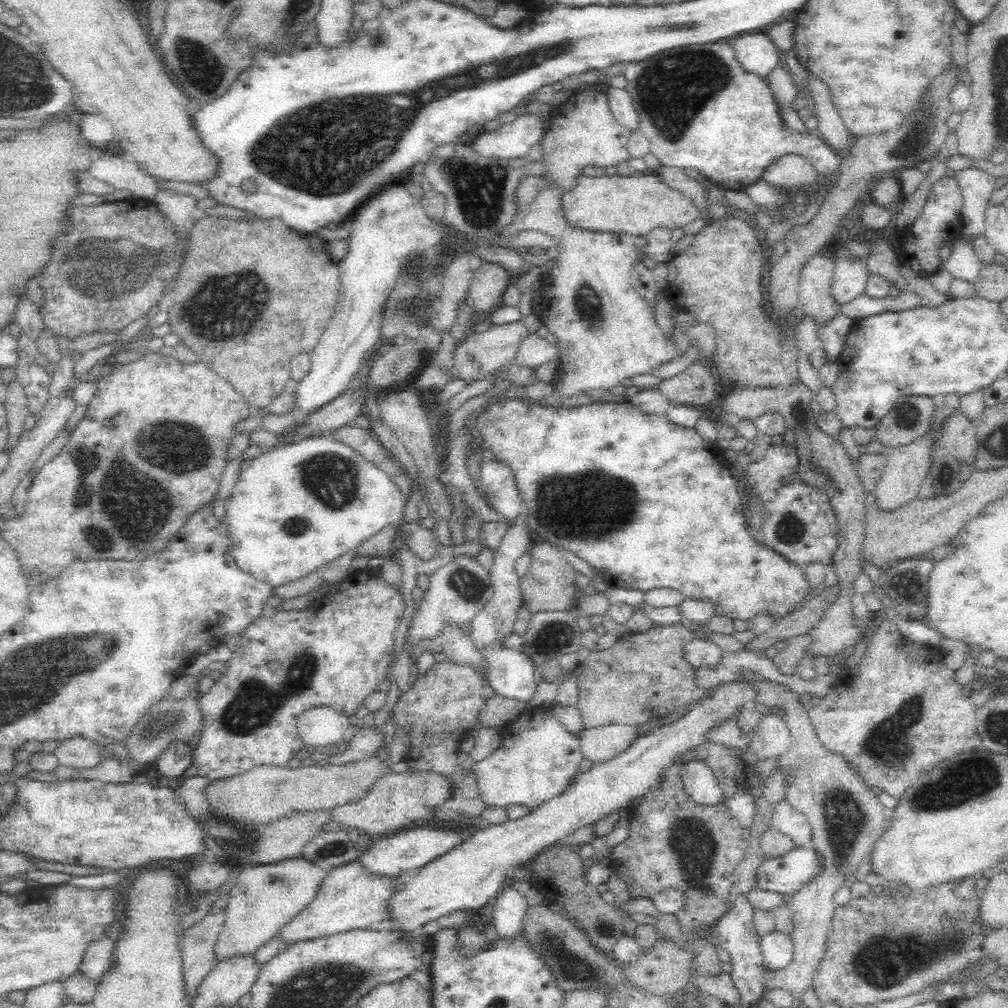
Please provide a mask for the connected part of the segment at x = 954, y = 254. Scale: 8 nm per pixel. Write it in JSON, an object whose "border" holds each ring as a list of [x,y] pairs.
{"border":[[[956,241],[951,248],[950,258],[943,264],[946,275],[963,278],[973,286],[980,276],[982,265],[978,261],[971,243]]]}

